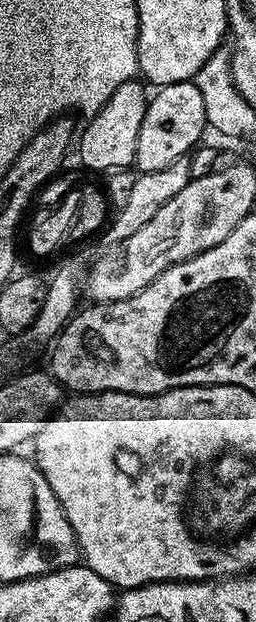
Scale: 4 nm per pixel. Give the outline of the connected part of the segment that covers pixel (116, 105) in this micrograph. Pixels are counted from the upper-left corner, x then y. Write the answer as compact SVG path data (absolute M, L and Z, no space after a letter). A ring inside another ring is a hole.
M134 79L115 87L115 95L103 103L99 112L88 118L85 130L80 130L81 161L89 169L121 169L124 165L132 166L135 162L135 151L139 143L139 127L143 127L143 115L149 106L146 86Z

